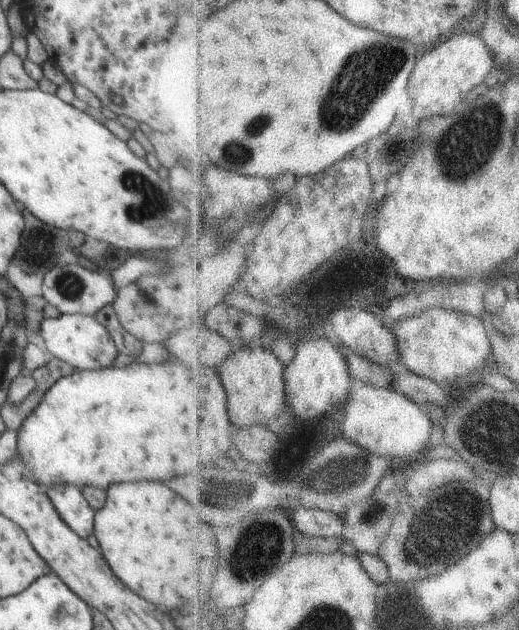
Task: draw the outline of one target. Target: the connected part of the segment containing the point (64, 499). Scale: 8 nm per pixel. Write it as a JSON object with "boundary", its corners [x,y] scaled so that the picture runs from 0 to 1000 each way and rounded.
{"boundary":[[[108,767],[87,776],[114,821],[160,856],[181,846],[183,811],[175,808],[152,773]]]}

